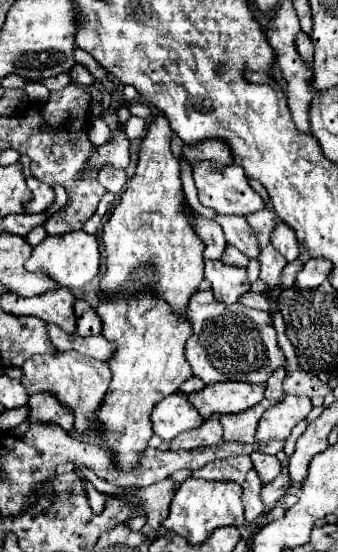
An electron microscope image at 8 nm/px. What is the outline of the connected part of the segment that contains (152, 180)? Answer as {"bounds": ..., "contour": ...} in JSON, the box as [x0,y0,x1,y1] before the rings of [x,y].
{"bounds":[100,113,204,313],"contour":[[[162,113],[154,115],[148,121],[146,135],[140,143],[136,173],[104,225],[102,241],[106,249],[106,273],[100,289],[108,293],[116,291],[134,269],[148,263],[158,275],[154,293],[164,297],[176,313],[182,313],[204,279],[204,243],[192,233],[192,221],[188,221],[188,205],[180,181],[180,161],[174,157],[170,141],[172,129],[168,119]]]}

